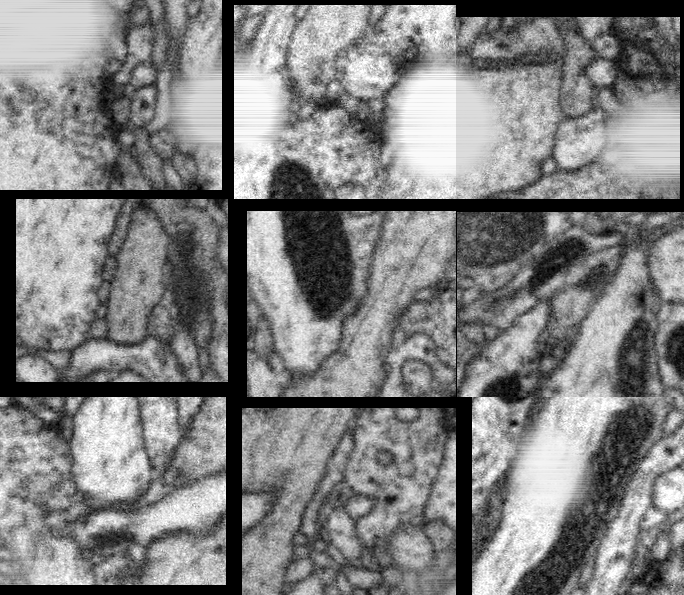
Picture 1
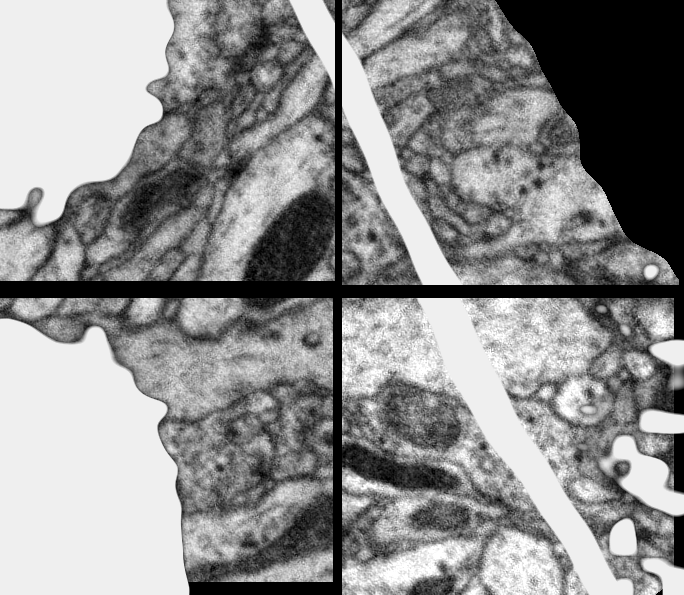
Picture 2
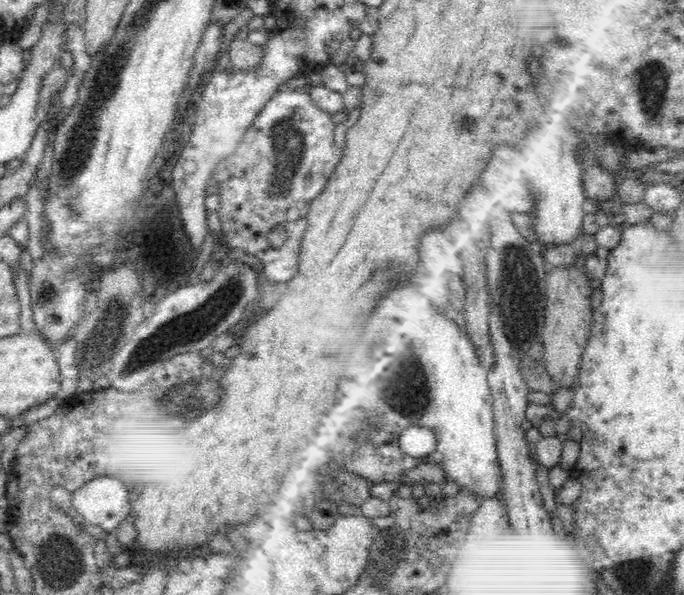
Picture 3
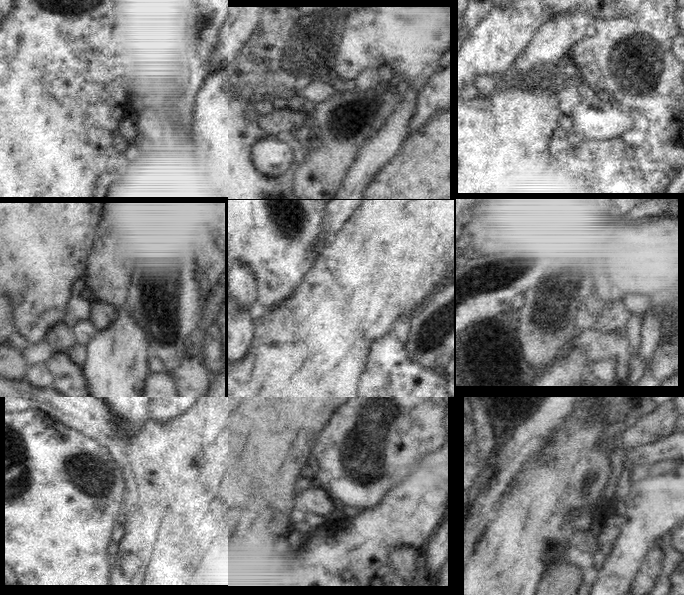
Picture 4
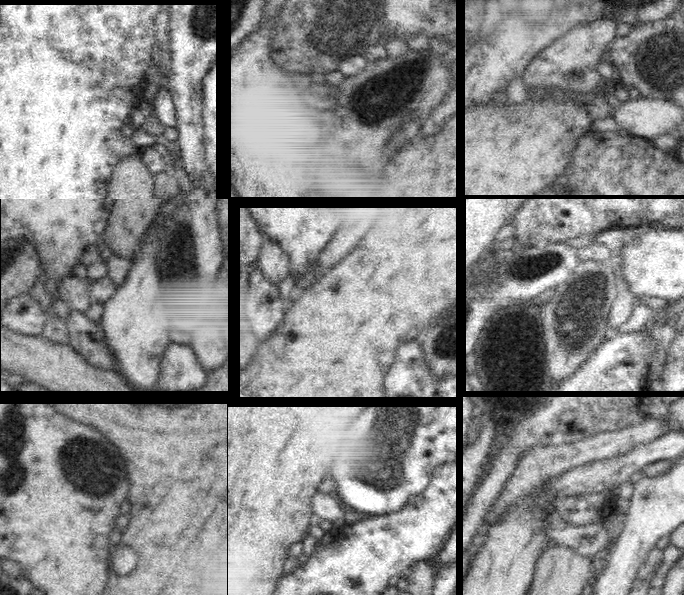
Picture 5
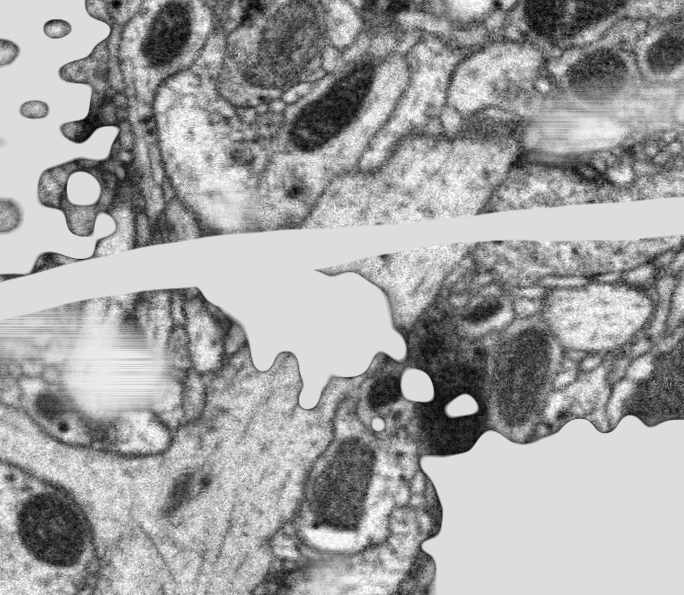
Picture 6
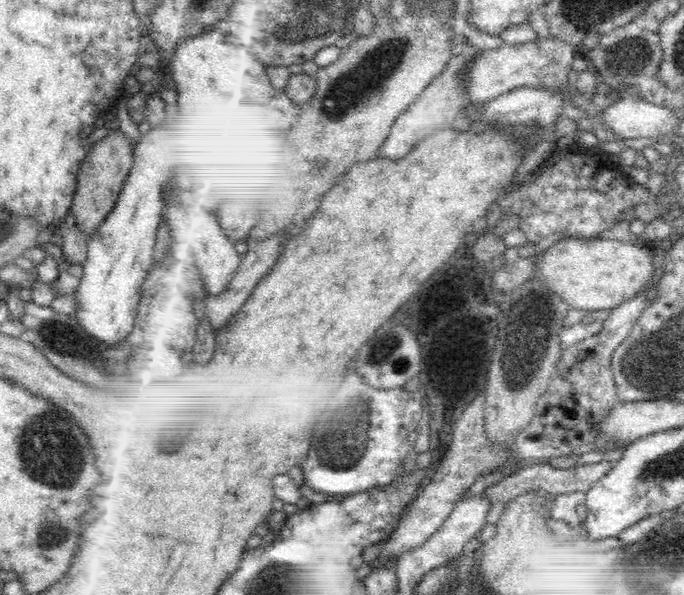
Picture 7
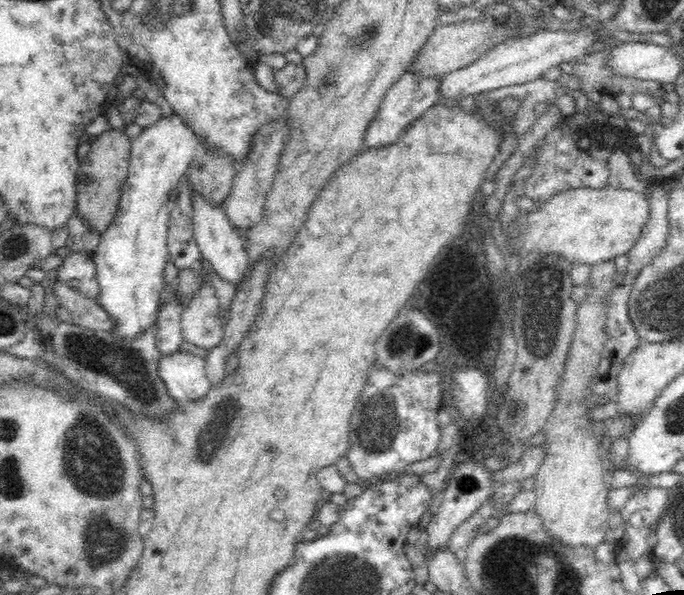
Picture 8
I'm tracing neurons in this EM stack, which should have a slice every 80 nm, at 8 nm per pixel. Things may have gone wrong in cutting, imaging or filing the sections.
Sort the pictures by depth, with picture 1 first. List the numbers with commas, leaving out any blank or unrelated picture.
1, 2, 3, 4, 5, 6, 7, 8

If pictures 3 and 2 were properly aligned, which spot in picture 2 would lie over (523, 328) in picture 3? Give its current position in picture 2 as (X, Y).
(182, 173)

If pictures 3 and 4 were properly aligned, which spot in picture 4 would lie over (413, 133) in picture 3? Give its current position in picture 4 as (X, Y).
(236, 458)

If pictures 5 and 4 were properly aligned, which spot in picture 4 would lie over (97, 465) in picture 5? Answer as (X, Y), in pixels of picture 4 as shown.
(96, 471)

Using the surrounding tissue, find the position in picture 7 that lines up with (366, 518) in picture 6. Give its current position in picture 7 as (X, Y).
(367, 462)

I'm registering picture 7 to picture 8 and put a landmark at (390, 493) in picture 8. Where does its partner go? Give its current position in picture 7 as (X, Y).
(344, 509)

